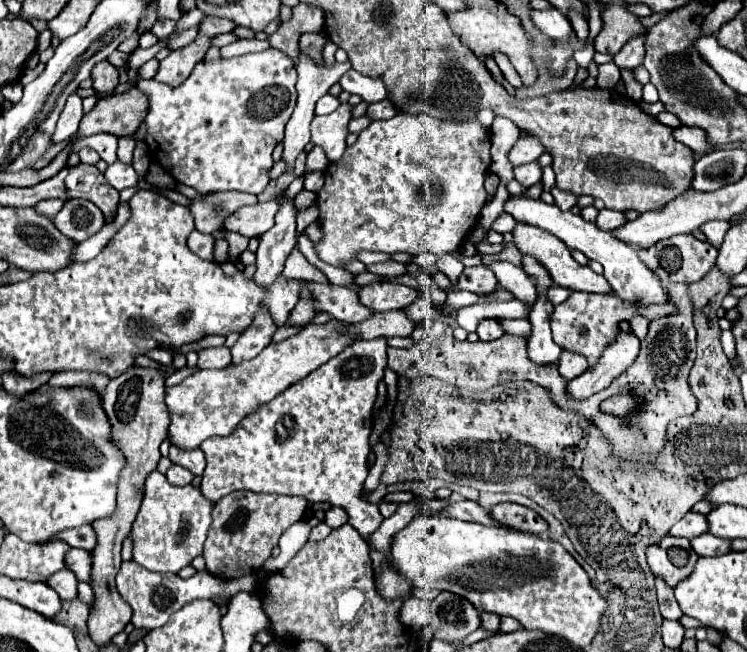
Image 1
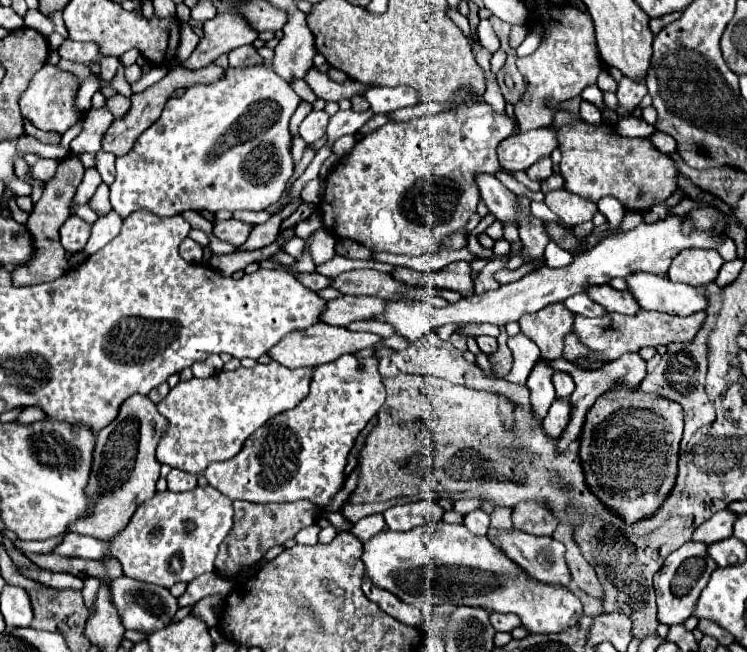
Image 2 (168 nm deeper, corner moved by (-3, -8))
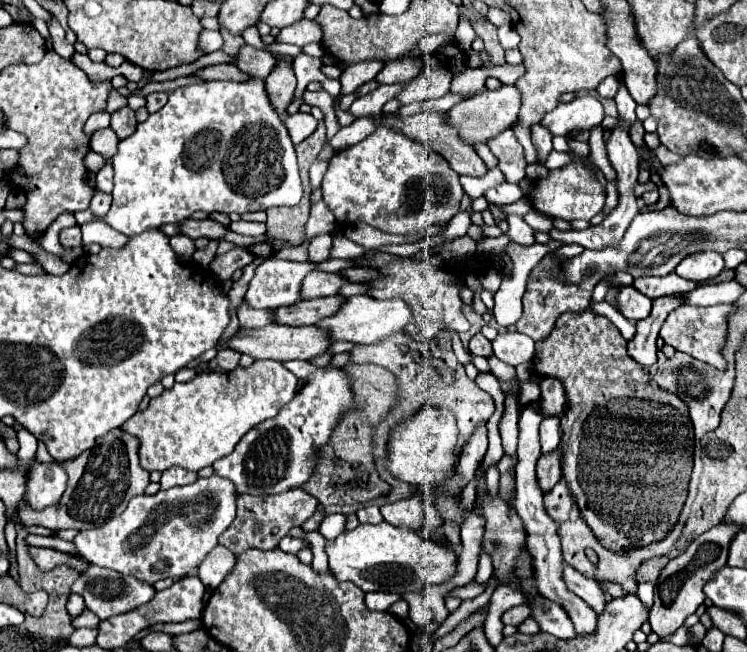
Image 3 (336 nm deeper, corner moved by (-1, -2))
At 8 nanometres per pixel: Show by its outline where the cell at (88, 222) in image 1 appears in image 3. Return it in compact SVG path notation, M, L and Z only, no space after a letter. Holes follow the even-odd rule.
M75 224L75 226L71 226L71 228L61 230L61 234L59 234L59 242L61 242L65 248L81 246L81 226Z

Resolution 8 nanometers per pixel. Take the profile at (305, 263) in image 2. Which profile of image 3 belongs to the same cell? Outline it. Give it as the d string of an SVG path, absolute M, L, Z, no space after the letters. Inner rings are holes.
M323 202L311 206L311 216L305 224L305 240L313 240L319 234L331 234L335 230L335 218L331 218L331 210Z

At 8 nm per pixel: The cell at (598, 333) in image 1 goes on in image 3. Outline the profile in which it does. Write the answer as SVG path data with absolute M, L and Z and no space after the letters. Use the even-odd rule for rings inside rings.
M729 304L707 306L707 308L679 306L663 322L663 328L661 328L659 336L665 340L665 344L673 346L675 350L691 354L693 358L697 358L701 362L707 362L707 364L723 370L725 368L725 360L721 356L721 346L723 346L725 336L727 336L727 314L729 312L731 312Z

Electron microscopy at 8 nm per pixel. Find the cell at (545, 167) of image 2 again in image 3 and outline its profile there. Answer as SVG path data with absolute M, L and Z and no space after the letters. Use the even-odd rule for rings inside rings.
M535 124L531 128L531 136L533 136L533 146L537 150L537 162L543 164L547 154L551 154L551 150L553 150L553 146L551 146L551 138L553 136L543 126L539 126L539 124Z

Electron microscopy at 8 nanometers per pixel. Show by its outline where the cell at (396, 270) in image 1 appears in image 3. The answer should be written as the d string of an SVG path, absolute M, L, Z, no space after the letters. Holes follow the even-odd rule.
M313 270L305 276L303 280L303 298L323 298L323 296L333 296L341 290L341 286L349 284L349 280L337 272L321 272Z

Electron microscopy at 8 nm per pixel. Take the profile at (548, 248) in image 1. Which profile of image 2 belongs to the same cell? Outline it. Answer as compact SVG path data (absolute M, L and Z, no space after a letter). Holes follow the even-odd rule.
M589 286L587 296L591 300L595 300L597 304L601 304L603 308L607 308L609 312L633 316L641 310L637 300L633 300L633 296L629 296L629 292L619 292L611 286Z

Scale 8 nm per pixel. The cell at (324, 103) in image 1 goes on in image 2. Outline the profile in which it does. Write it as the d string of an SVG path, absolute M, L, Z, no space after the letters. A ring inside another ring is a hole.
M319 110L319 112L311 112L301 124L299 124L299 136L311 146L313 142L317 142L323 134L325 134L325 128L329 124L329 116Z

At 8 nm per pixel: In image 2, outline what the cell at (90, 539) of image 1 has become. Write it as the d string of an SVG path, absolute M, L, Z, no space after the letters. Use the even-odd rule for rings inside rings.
M207 484L187 492L157 492L153 500L137 506L137 512L131 516L125 530L113 536L113 540L93 540L91 536L65 534L63 542L53 552L89 560L111 556L121 562L125 576L171 588L177 582L191 582L205 572L213 572L217 548L231 528L233 500Z

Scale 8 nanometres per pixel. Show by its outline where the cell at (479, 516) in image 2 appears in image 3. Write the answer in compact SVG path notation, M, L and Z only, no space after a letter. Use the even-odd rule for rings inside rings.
M481 550L481 560L479 560L479 570L477 570L477 576L475 580L479 584L485 584L493 574L493 560L491 560L491 554L487 550Z

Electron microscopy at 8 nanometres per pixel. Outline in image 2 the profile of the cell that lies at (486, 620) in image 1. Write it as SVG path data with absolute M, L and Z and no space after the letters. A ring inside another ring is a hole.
M493 612L491 614L491 624L497 632L511 632L513 628L521 626L521 620L519 616L513 616L513 614L499 614L499 612Z

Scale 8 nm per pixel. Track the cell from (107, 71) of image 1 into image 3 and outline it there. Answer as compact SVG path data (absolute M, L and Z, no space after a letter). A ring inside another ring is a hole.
M123 106L111 114L111 128L121 140L127 138L131 132L135 132L135 126L137 126L135 112L129 106Z

